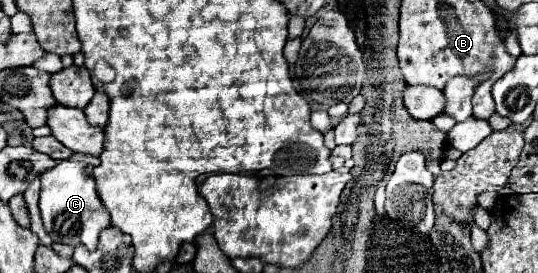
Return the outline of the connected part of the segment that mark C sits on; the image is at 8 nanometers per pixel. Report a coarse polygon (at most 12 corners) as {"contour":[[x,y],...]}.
{"contour":[[87,164],[41,174],[39,210],[53,242],[95,250],[111,224]]}

